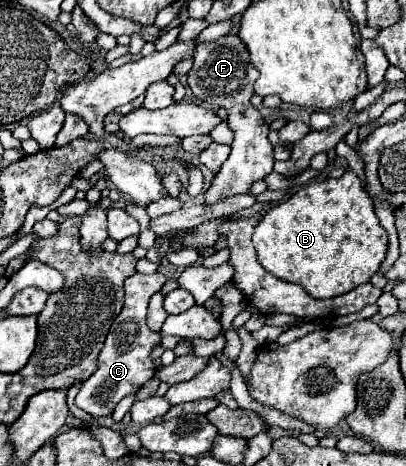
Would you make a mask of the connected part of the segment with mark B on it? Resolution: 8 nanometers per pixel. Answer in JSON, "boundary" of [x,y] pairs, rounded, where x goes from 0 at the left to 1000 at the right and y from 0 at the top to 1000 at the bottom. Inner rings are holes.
{"boundary":[[[857,361],[842,382],[768,391],[704,433],[665,446],[626,489],[621,524],[645,575],[680,597],[744,614],[768,639],[823,639],[872,622],[897,605],[911,605],[951,549],[956,502],[921,459],[921,438],[892,399],[892,386],[872,365]]]}

